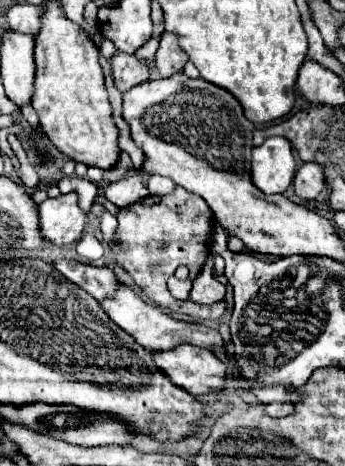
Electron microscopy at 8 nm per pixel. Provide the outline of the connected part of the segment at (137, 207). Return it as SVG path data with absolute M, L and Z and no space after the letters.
M176 188L168 196L146 196L118 212L116 240L108 244L116 264L120 264L142 290L142 294L172 312L176 312L176 300L168 292L166 280L178 266L202 268L208 256L208 236L212 230L212 210L204 198Z

